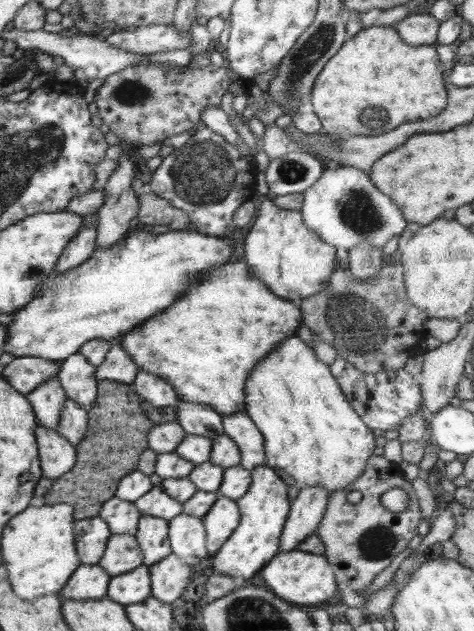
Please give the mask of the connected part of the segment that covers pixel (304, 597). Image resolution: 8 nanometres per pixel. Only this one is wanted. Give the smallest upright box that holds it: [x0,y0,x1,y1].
[262,551,338,606]

